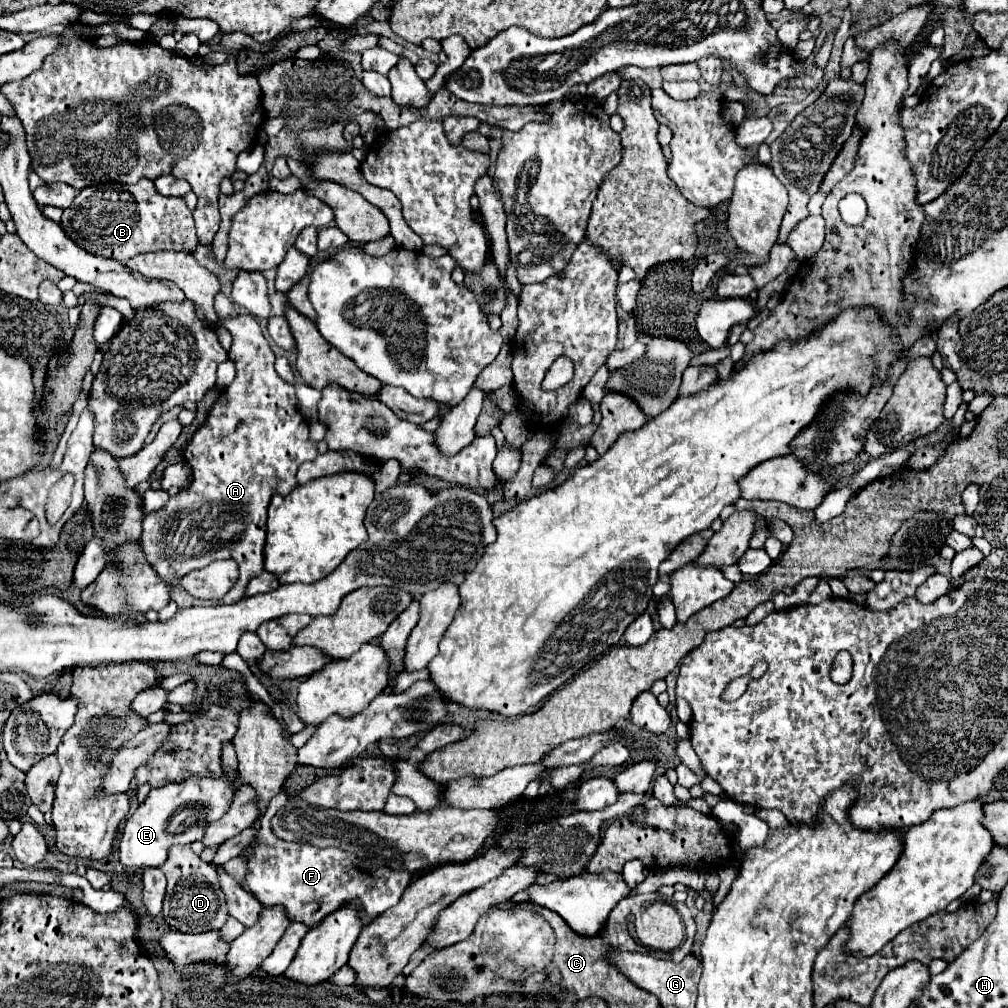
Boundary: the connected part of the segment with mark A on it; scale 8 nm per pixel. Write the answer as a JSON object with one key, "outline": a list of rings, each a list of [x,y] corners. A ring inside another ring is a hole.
{"outline":[[[251,315],[219,317],[219,319],[217,319],[217,325],[229,329],[229,333],[233,335],[233,345],[231,345],[231,349],[229,349],[229,359],[235,363],[237,377],[235,377],[235,381],[223,391],[223,395],[219,397],[219,401],[211,407],[207,421],[197,429],[197,433],[193,435],[191,443],[189,443],[189,445],[185,447],[185,451],[183,451],[183,457],[185,457],[185,461],[189,463],[191,473],[193,473],[191,485],[185,487],[185,489],[181,489],[175,497],[171,497],[169,503],[167,503],[167,507],[163,507],[161,511],[145,515],[145,519],[143,519],[141,545],[145,547],[145,557],[149,559],[149,563],[153,563],[155,571],[157,571],[163,579],[175,579],[175,577],[187,575],[189,571],[207,567],[209,563],[213,563],[213,561],[217,561],[217,559],[235,559],[237,565],[239,565],[239,573],[241,573],[241,575],[239,575],[239,581],[235,583],[235,587],[233,587],[221,601],[217,601],[217,603],[221,603],[221,605],[223,605],[223,603],[227,605],[227,603],[237,603],[239,599],[243,599],[249,581],[251,581],[253,577],[265,573],[265,553],[263,553],[263,551],[265,551],[265,539],[267,539],[267,507],[269,507],[269,501],[271,501],[271,497],[273,497],[275,493],[289,493],[293,487],[297,487],[297,479],[295,479],[297,467],[299,467],[301,463],[311,461],[311,459],[317,457],[317,445],[309,441],[309,425],[307,425],[307,421],[303,419],[303,415],[299,413],[297,397],[295,397],[295,385],[283,381],[283,379],[277,375],[277,371],[275,371],[275,355],[273,355],[273,351],[271,351],[271,347],[269,347],[269,343],[267,343],[267,339],[265,339],[263,333],[261,333],[261,327],[259,327],[257,319],[251,317]],[[199,531],[213,531],[213,533],[205,539],[205,549],[203,549],[203,539],[201,539],[201,549],[199,549]]]}

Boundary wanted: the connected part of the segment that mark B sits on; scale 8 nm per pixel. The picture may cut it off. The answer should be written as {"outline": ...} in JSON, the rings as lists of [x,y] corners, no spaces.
{"outline":[[[141,179],[133,185],[103,183],[85,187],[77,193],[73,205],[63,211],[61,227],[69,239],[85,251],[99,257],[111,257],[119,263],[149,251],[191,253],[199,243],[191,209],[185,205],[183,197],[159,195],[155,183],[149,179]]]}

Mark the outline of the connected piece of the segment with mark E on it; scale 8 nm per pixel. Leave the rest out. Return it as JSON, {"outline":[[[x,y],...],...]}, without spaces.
{"outline":[[[223,769],[221,777],[209,775],[205,779],[191,775],[181,783],[165,783],[163,787],[153,787],[147,799],[137,807],[137,811],[127,819],[123,827],[123,839],[119,843],[119,859],[125,867],[161,867],[165,855],[173,845],[189,845],[201,841],[205,835],[205,825],[221,819],[233,803],[239,777],[229,777]]]}

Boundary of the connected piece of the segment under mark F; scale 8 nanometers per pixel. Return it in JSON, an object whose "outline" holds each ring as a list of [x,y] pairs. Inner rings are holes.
{"outline":[[[281,791],[270,801],[261,818],[259,837],[251,847],[245,847],[247,875],[245,883],[249,891],[261,901],[261,905],[283,905],[291,921],[301,921],[309,927],[317,925],[325,915],[333,913],[337,907],[359,899],[365,915],[365,923],[371,923],[377,915],[399,903],[405,887],[411,881],[407,871],[385,871],[385,867],[369,867],[369,863],[357,863],[353,855],[325,847],[319,849],[307,843],[289,843],[279,839],[271,829],[271,819],[287,803],[288,797]]]}

